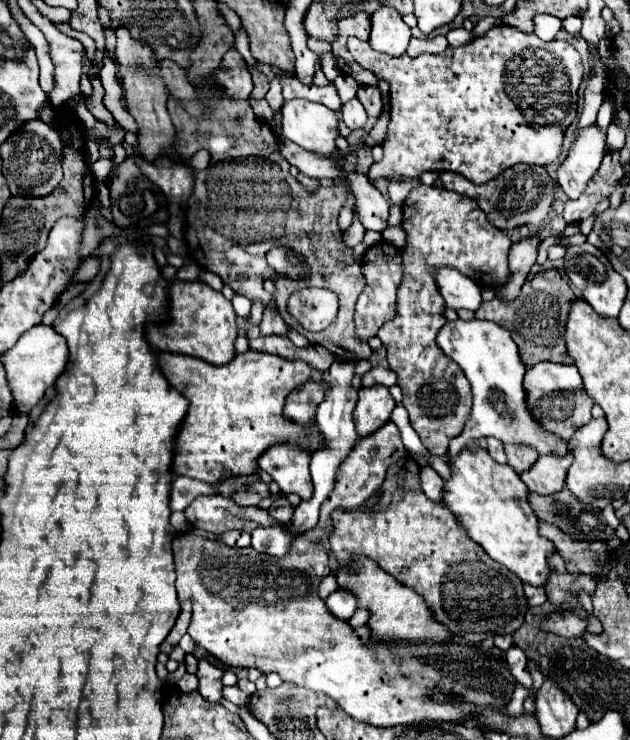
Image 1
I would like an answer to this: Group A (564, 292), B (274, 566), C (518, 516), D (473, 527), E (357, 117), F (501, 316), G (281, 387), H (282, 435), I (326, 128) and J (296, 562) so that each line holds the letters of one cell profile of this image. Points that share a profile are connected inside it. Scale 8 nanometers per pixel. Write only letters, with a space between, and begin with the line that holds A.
A F
B J
C D
E
G H
I

